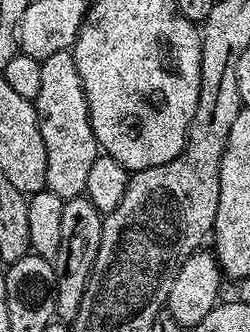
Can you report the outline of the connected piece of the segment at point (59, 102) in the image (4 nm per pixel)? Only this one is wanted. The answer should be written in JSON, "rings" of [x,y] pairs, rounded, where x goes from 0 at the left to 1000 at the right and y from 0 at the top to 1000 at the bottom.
{"rings":[[[272,148],[220,154],[220,166],[188,166],[164,184],[156,286],[144,298],[148,367],[156,407],[172,407],[172,431],[188,449],[188,539],[180,566],[236,587],[244,602],[280,605],[292,593],[336,584],[348,563],[348,527],[396,467],[396,440],[380,419],[380,395],[356,367],[356,325],[332,274],[332,250],[316,238],[316,214],[300,202],[288,157]]]}

